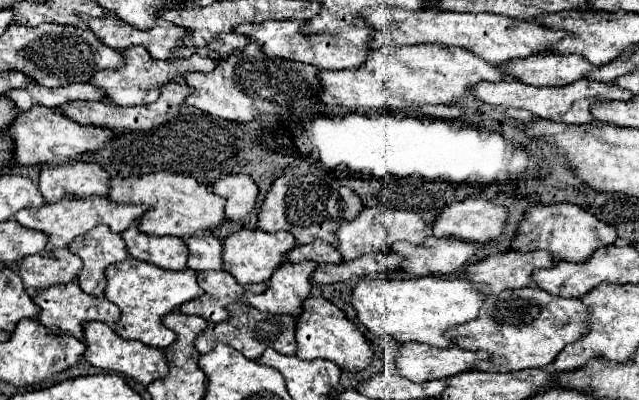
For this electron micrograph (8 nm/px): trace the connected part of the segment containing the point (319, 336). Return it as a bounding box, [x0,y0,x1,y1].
[297,297,377,373]

